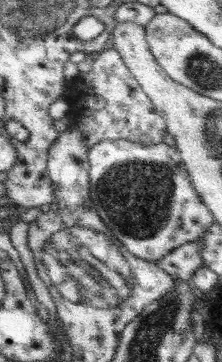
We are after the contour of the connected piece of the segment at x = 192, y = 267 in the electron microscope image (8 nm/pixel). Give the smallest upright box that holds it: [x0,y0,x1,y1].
[158,238,205,280]

